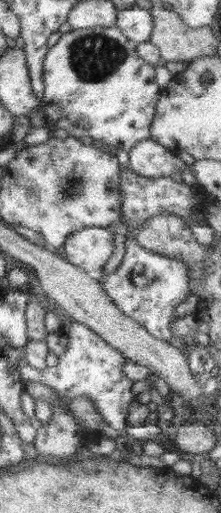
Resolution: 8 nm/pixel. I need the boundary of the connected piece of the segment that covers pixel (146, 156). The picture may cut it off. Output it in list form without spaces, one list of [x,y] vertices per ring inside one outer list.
[[[151,138],[135,143],[128,154],[130,169],[143,177],[171,177],[175,171],[187,175],[188,167],[178,154]]]

